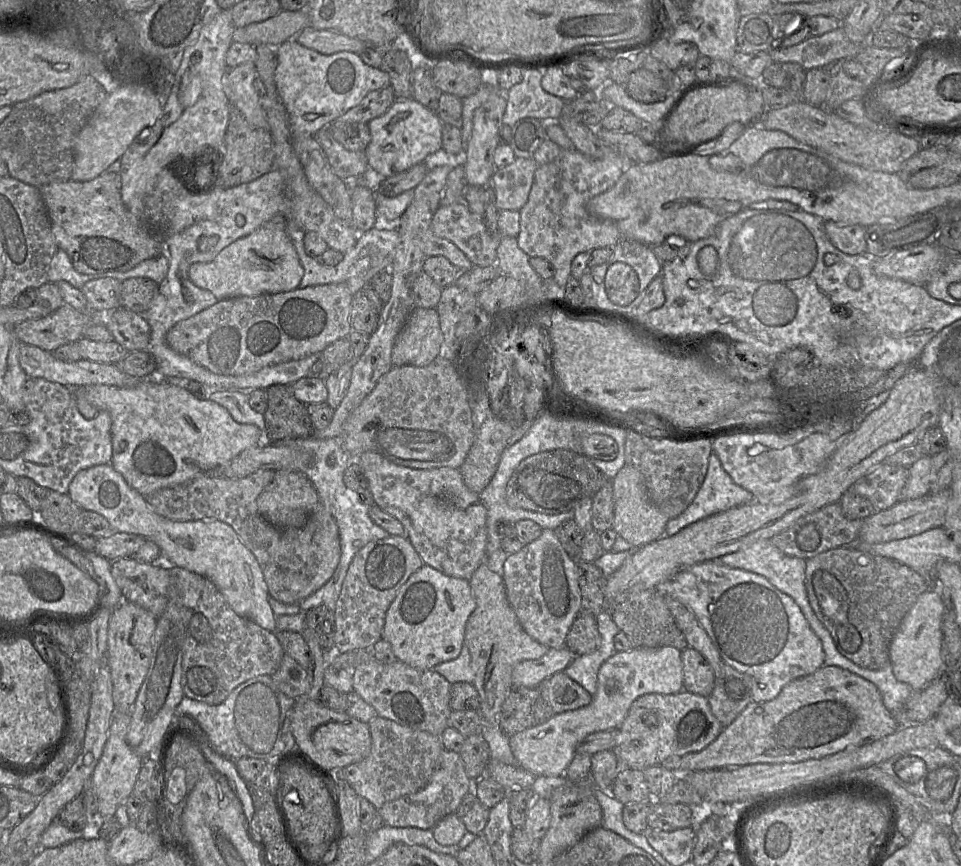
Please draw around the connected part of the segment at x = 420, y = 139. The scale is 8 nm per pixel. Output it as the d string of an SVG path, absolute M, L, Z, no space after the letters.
M396 99L385 114L368 122L371 140L365 150L368 159L368 169L373 169L379 177L389 178L411 167L423 163L428 155L442 149L442 131L444 124L436 111L424 107L416 100Z

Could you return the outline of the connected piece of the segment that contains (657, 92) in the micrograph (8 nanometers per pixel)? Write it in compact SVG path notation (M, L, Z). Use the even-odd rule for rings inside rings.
M644 67L635 70L624 86L633 99L646 104L661 102L670 95L668 83Z

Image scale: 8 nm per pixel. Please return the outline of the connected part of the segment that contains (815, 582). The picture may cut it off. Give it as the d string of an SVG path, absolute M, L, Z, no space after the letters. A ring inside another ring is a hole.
M841 547L806 560L805 587L814 613L830 632L838 652L862 668L880 670L891 664L891 641L930 583L895 560Z

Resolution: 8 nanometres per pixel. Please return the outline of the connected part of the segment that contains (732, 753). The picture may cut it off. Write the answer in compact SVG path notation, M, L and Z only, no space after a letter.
M822 666L813 674L797 678L785 685L776 698L765 702L751 702L738 717L721 731L705 749L665 759L661 766L677 772L740 767L750 764L798 763L821 759L845 749L871 744L898 729L898 723L885 707L878 688L870 681L837 666Z

